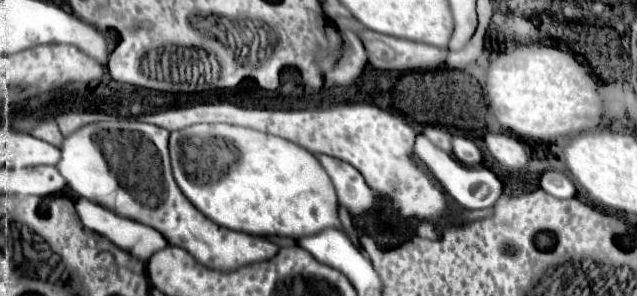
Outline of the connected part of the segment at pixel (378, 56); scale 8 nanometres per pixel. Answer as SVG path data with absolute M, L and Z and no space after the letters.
M365 30L361 34L369 52L369 62L377 70L429 70L445 66L447 48L437 48L421 42L401 40L379 32Z

